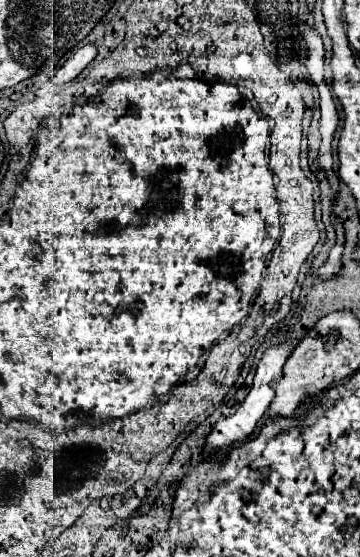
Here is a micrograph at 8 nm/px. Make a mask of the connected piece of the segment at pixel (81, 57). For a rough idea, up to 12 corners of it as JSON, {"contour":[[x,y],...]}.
{"contour":[[96,46],[74,52],[58,68],[52,82],[72,82],[96,58]]}

